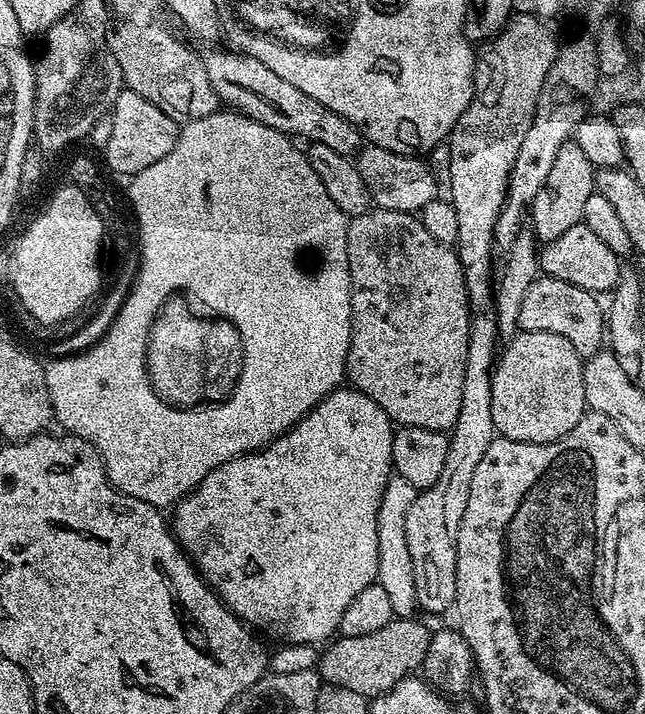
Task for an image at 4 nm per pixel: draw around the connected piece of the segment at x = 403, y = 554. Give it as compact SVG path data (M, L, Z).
M393 475L388 481L384 497L378 510L378 570L376 580L386 590L390 598L393 613L400 618L408 618L417 611L416 583L414 582L414 562L410 562L410 546L406 546L406 512L410 510L410 502L414 502L417 489L406 482L406 478Z

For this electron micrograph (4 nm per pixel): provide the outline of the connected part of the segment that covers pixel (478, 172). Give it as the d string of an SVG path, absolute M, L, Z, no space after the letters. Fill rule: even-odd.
M530 13L513 15L497 36L492 37L479 49L476 58L476 90L472 94L470 106L462 110L462 118L454 126L446 141L448 148L448 192L454 210L458 214L458 238L455 242L456 253L462 262L466 278L468 302L473 309L484 308L494 300L494 272L492 276L492 252L496 248L496 223L498 214L508 193L508 179L514 170L514 158L530 122L534 122L534 110L538 106L538 94L542 94L542 82L550 74L550 66L558 51L556 32L547 20L539 20Z

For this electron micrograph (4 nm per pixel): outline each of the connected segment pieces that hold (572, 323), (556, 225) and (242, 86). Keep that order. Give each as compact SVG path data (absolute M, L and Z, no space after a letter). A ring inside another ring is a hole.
M541 274L522 298L522 310L518 310L519 331L562 334L581 358L590 357L601 351L606 340L606 312L596 300L599 299L593 293L570 286L570 282Z
M574 142L564 144L562 150L558 150L558 158L554 158L554 167L546 177L542 190L538 190L530 209L530 227L535 232L537 241L553 240L564 231L570 230L570 226L582 223L586 201L597 188L597 169L593 168L590 158L586 158L586 154L582 152L582 146Z
M239 50L228 51L232 52L212 52L204 56L206 74L210 74L210 84L221 105L239 112L241 117L283 132L289 138L305 136L308 142L330 146L338 154L351 158L359 153L362 147L360 130L342 118L342 114L334 114L330 106L322 106L322 102L302 94L302 90L290 86L290 82L278 78L274 70L262 66L258 58L246 56Z

